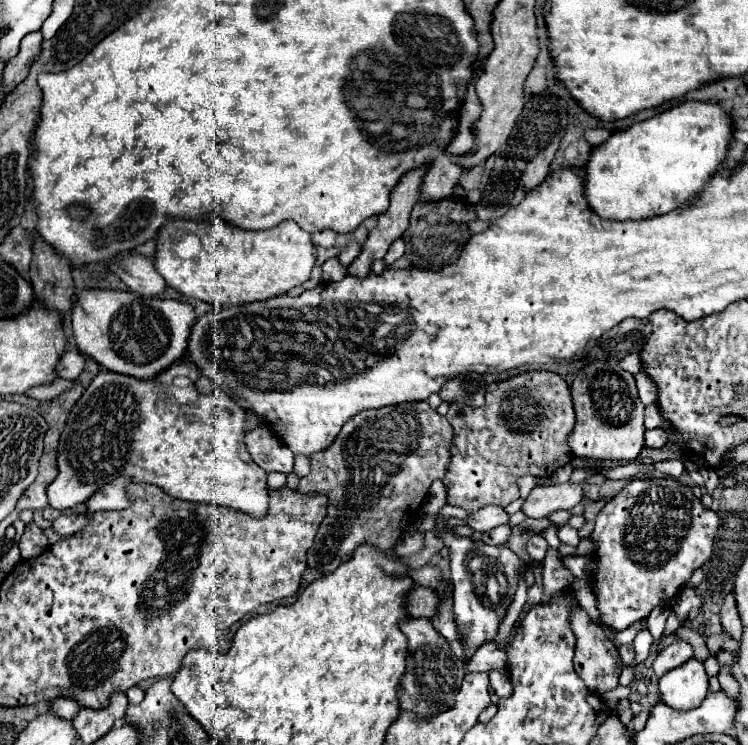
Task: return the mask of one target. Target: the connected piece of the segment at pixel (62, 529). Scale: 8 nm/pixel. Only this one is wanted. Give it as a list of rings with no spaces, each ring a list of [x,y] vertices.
[[[88,512],[86,514],[62,514],[52,522],[52,530],[60,536],[72,536],[76,532],[80,532],[80,528],[84,528],[84,524],[88,524]]]

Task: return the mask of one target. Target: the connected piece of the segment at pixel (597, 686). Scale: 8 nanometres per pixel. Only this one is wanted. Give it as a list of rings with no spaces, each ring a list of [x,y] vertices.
[[[580,606],[570,610],[570,626],[572,632],[576,636],[576,656],[574,656],[574,668],[578,672],[578,676],[584,680],[586,688],[594,694],[604,694],[612,688],[618,686],[618,676],[622,672],[622,662],[620,662],[620,654],[616,650],[616,646],[604,636],[604,632],[600,632],[600,626],[588,616],[586,610],[582,610]]]

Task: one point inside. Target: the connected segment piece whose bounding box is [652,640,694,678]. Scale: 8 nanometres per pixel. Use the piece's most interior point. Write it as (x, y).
(678, 652)

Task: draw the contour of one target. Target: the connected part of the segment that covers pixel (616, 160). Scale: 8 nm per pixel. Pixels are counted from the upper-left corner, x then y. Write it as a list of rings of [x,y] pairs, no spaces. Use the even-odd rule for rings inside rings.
[[[682,102],[658,116],[652,116],[650,120],[644,120],[644,122],[638,122],[638,124],[632,124],[630,128],[626,130],[618,130],[614,132],[608,140],[604,140],[600,146],[594,146],[592,152],[590,152],[590,158],[586,162],[586,174],[584,174],[584,196],[590,204],[590,210],[596,212],[598,216],[602,216],[604,220],[642,220],[642,218],[652,218],[652,216],[660,216],[660,214],[666,214],[670,210],[676,210],[680,208],[682,204],[686,204],[688,200],[692,200],[700,188],[704,188],[704,184],[716,174],[716,170],[720,168],[722,160],[726,158],[726,152],[728,152],[728,142],[732,140],[732,120],[728,120],[726,112],[718,106],[718,104],[712,104],[712,102]]]

